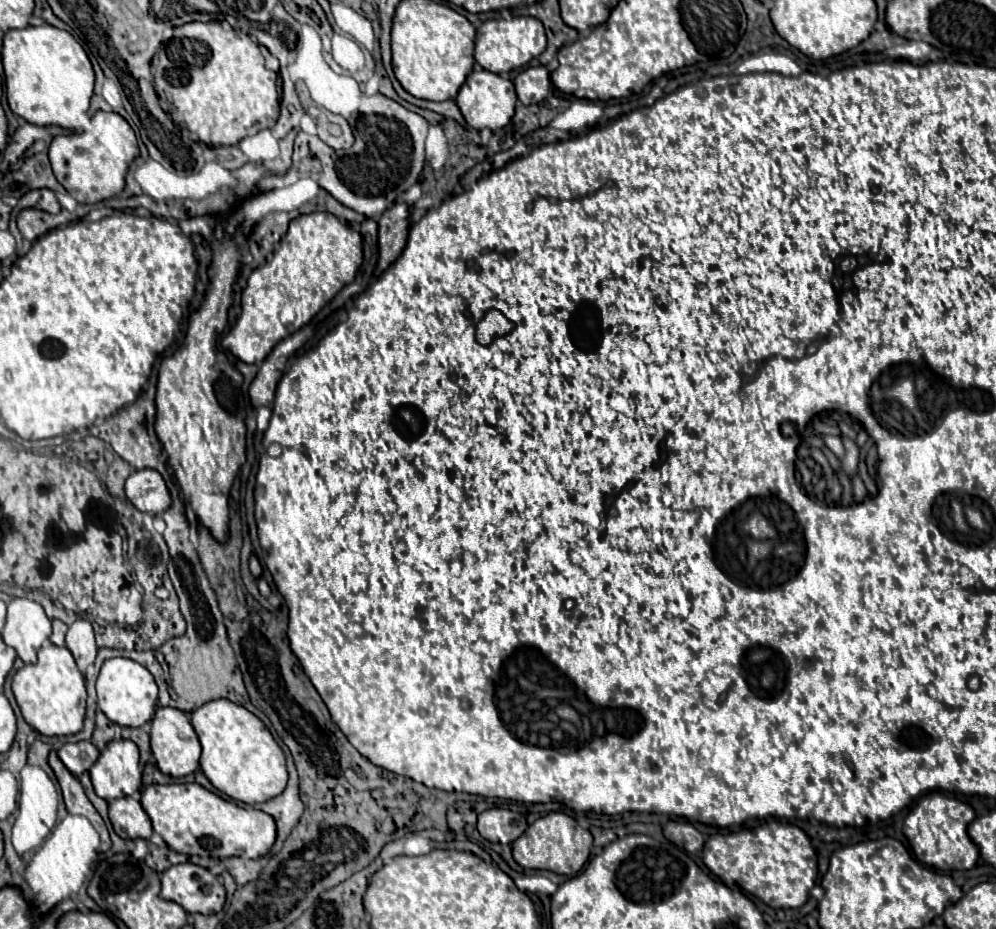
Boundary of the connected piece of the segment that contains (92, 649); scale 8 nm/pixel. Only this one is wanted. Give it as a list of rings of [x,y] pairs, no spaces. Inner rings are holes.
[[[84,619],[72,623],[66,633],[66,647],[74,655],[78,669],[84,673],[88,665],[92,665],[96,659],[96,641],[94,641],[92,625]]]

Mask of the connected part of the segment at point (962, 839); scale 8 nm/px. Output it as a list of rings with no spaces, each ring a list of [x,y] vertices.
[[[926,793],[918,799],[916,807],[904,821],[904,835],[922,865],[936,867],[940,871],[966,871],[972,869],[980,857],[976,843],[968,837],[968,823],[976,817],[974,809],[944,793]]]

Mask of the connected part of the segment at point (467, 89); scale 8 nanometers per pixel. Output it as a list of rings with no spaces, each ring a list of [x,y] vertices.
[[[476,69],[468,75],[466,83],[462,85],[458,97],[456,97],[456,105],[462,111],[466,123],[480,131],[480,129],[502,129],[510,123],[512,115],[514,115],[514,107],[516,107],[516,93],[514,93],[514,85],[510,79],[484,71],[484,69]]]

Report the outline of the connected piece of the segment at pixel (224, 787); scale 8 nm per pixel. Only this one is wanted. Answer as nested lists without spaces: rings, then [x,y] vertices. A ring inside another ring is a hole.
[[[216,699],[198,707],[190,721],[202,745],[200,767],[218,791],[246,805],[268,801],[284,791],[288,781],[284,751],[254,713],[228,699]]]

